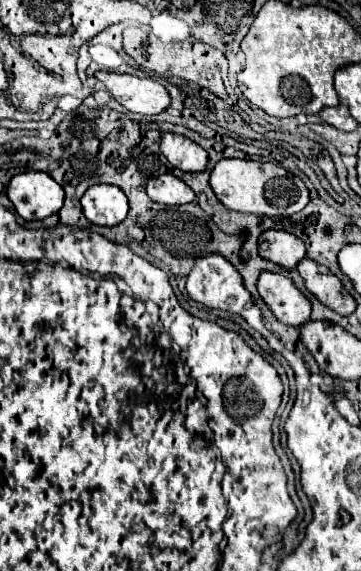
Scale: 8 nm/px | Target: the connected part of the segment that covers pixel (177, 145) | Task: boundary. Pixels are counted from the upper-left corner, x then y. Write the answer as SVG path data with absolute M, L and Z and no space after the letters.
M163 134L161 150L165 158L181 172L203 172L207 168L207 150L179 134Z

